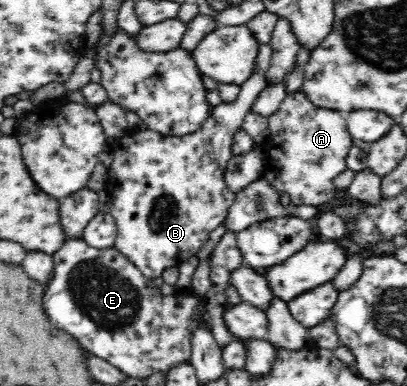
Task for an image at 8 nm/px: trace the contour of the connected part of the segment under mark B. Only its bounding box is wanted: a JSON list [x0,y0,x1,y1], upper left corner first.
[106,43,271,279]

